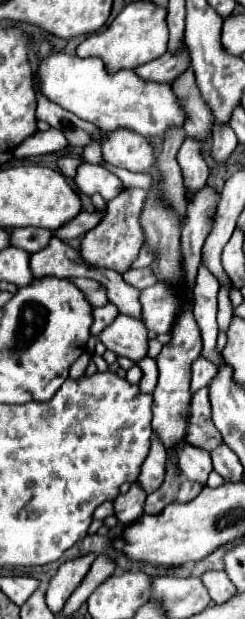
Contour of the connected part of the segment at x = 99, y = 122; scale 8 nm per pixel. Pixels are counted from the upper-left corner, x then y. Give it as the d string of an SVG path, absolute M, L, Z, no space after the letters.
M51 53L39 61L35 77L39 81L39 91L47 99L97 125L105 133L115 131L117 127L127 127L143 137L159 137L169 127L179 127L185 121L185 113L169 83L143 81L127 69L111 75L97 57L81 59L77 55Z

